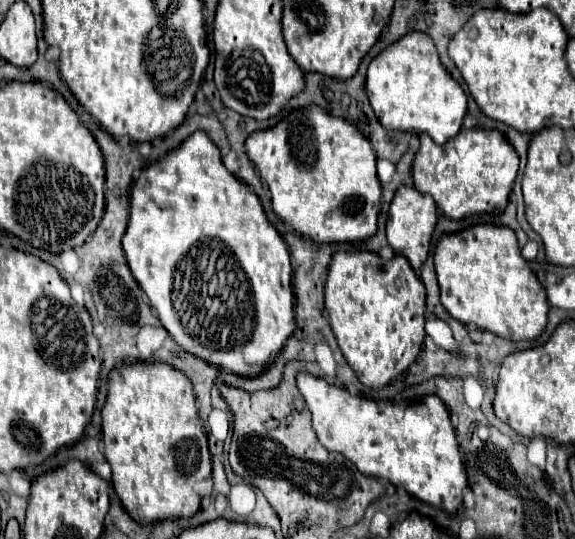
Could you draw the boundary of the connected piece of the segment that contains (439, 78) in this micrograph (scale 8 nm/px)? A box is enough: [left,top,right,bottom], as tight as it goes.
[366,31,466,143]

